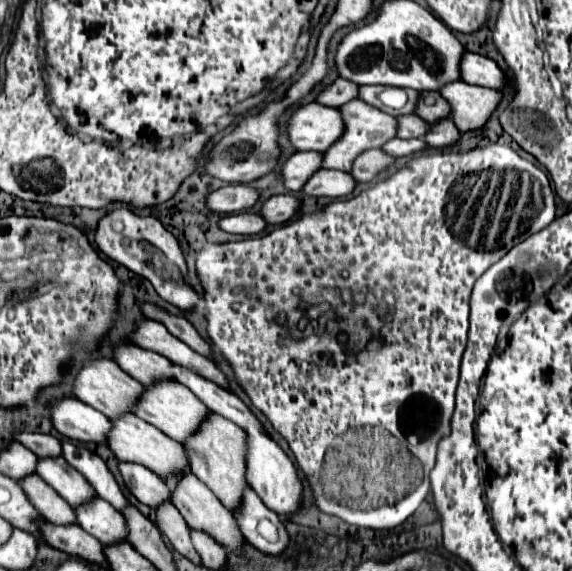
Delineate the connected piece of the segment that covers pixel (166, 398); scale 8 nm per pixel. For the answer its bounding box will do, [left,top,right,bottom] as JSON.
[132,379,208,441]

